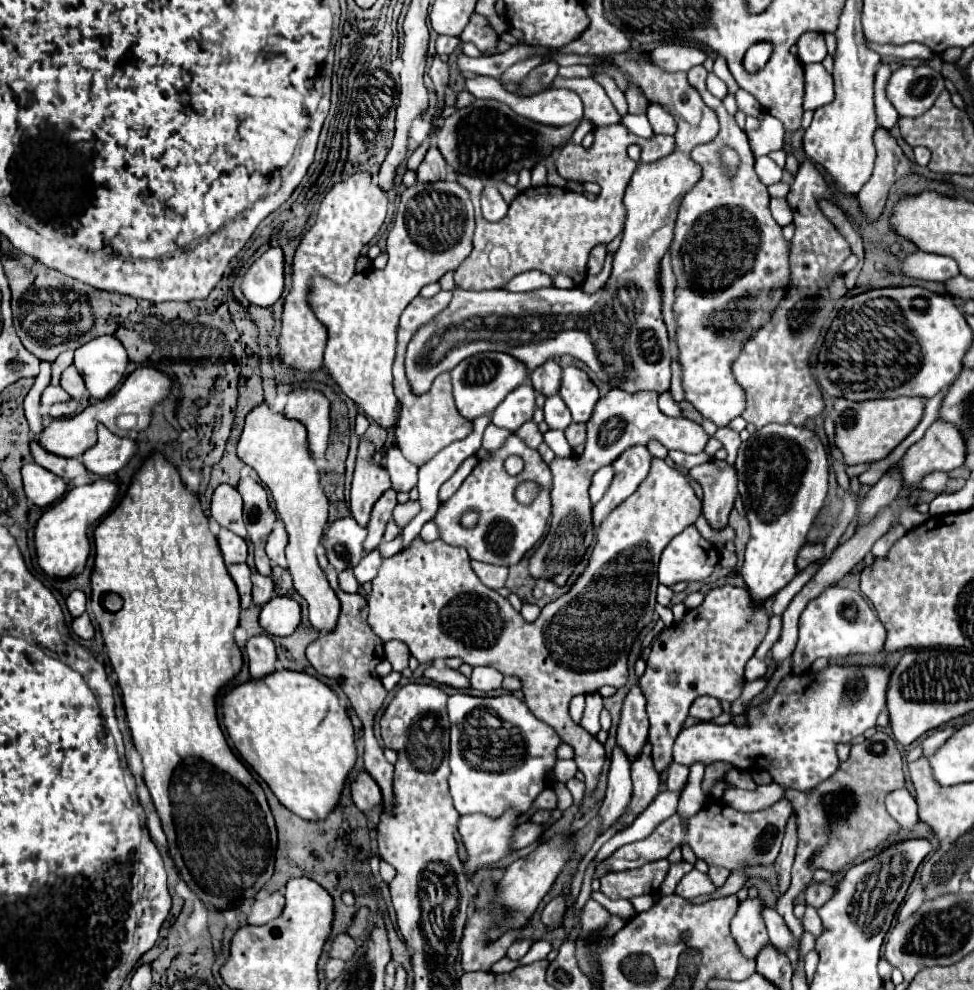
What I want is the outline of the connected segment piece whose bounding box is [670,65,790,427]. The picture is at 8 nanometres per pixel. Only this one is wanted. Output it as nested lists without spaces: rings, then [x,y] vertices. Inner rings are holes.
[[[702,65],[688,71],[688,83],[700,93],[702,101],[712,111],[716,111],[720,121],[720,133],[714,141],[700,145],[692,151],[692,159],[702,167],[702,179],[682,199],[670,251],[674,275],[678,275],[678,299],[674,311],[678,315],[680,325],[678,361],[684,367],[682,385],[686,391],[686,399],[718,427],[726,427],[734,417],[742,415],[746,407],[746,393],[732,373],[732,363],[734,359],[738,359],[742,345],[746,345],[752,335],[764,323],[770,321],[782,295],[786,295],[790,283],[790,241],[784,239],[782,227],[774,221],[770,213],[768,187],[758,179],[754,171],[754,153],[750,149],[746,131],[738,127],[734,115],[724,109],[722,101],[708,93],[704,81],[706,69]],[[724,149],[734,149],[740,157],[740,165],[734,175],[726,171],[726,165],[722,161]]]

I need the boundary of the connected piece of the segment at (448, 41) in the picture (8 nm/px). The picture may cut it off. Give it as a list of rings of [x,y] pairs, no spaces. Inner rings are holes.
[[[440,35],[436,41],[436,51],[438,55],[450,55],[456,49],[460,39],[453,36]]]

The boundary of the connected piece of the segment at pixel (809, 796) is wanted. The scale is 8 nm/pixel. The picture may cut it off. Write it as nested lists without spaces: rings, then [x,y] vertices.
[[[872,737],[872,739],[866,739],[864,743],[852,745],[850,757],[842,761],[838,771],[830,779],[822,781],[818,787],[806,793],[796,789],[786,791],[786,799],[792,801],[798,813],[800,837],[798,837],[796,859],[792,865],[790,889],[778,899],[776,911],[784,917],[786,925],[796,937],[794,949],[786,953],[792,961],[793,971],[796,971],[798,939],[802,935],[802,925],[792,913],[794,899],[808,887],[808,883],[812,881],[812,873],[816,869],[838,873],[844,867],[854,865],[854,861],[860,855],[874,853],[898,837],[900,825],[886,811],[884,799],[890,791],[902,789],[904,785],[906,785],[906,779],[902,771],[902,755],[898,751],[894,737]]]

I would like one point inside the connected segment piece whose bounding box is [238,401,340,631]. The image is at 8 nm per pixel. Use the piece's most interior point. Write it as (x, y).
(276, 447)

